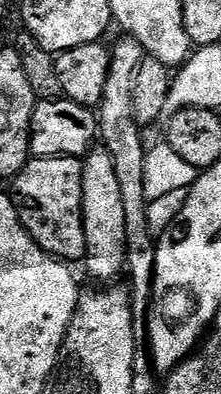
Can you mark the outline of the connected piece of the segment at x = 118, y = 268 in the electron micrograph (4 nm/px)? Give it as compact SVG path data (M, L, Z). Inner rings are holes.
M102 144L87 151L82 159L81 208L85 224L85 244L87 256L85 267L96 278L96 283L111 284L127 264L127 237L125 236L125 207L121 197L121 183L117 181L117 171L113 168L113 156Z

